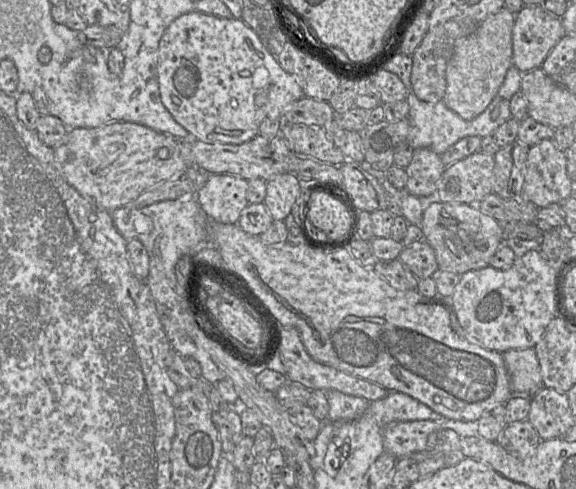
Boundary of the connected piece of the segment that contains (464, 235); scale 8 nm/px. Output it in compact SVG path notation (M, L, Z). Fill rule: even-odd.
M434 201L427 204L420 228L423 240L434 250L439 268L463 274L489 265L503 243L503 226L475 205Z

